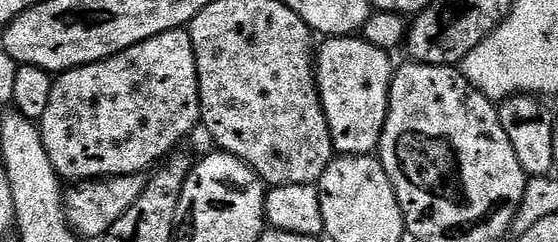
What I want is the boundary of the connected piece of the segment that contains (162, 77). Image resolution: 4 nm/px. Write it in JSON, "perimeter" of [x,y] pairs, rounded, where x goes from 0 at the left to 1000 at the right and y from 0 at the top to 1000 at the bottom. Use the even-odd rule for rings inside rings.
{"perimeter":[[[324,116],[260,161],[260,178],[246,178],[186,252],[104,306],[95,331],[95,393],[88,393],[73,545],[81,624],[108,736],[129,731],[129,752],[154,756],[165,740],[222,731],[226,715],[269,702],[308,628],[305,616],[319,583],[332,579],[349,517],[353,533],[358,500],[357,331],[346,178],[341,132]]]}

